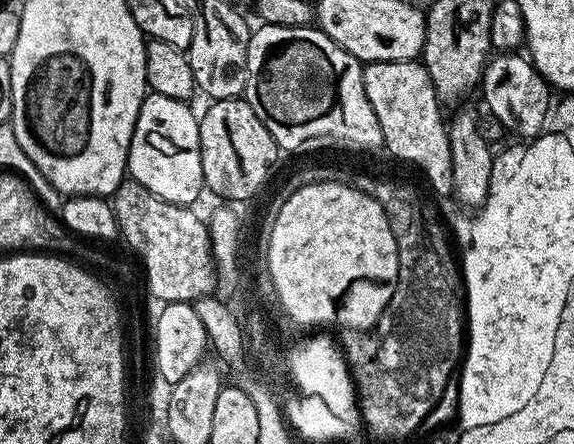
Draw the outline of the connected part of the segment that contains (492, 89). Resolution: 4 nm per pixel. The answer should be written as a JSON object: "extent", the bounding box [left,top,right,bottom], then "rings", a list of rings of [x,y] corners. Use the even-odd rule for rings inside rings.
{"extent":[479,52,551,139],"rings":[[[498,52],[490,56],[485,65],[485,73],[481,77],[479,93],[485,96],[485,105],[489,108],[490,115],[507,132],[514,133],[517,137],[532,139],[538,136],[546,128],[545,120],[551,117],[551,86],[543,80],[528,56],[520,52]]]}

